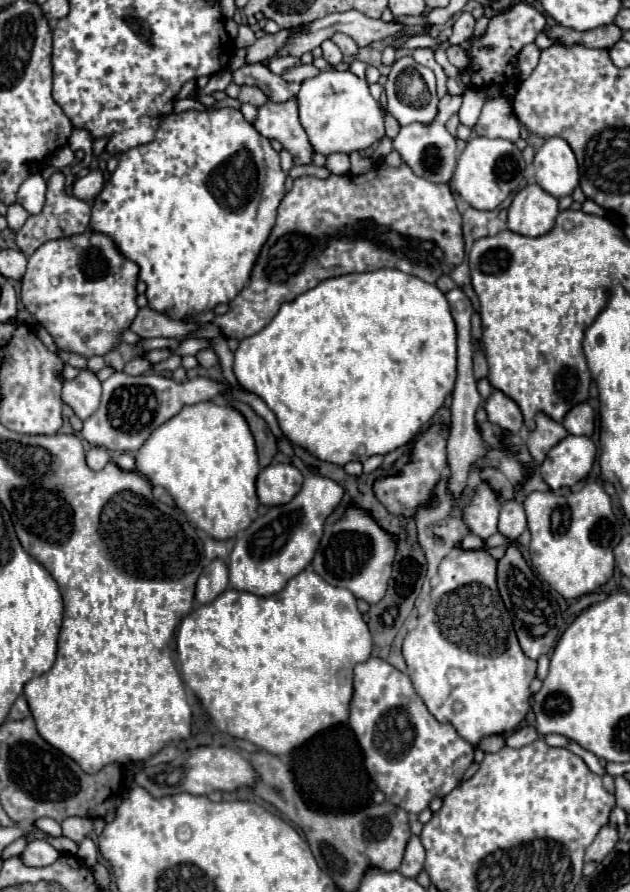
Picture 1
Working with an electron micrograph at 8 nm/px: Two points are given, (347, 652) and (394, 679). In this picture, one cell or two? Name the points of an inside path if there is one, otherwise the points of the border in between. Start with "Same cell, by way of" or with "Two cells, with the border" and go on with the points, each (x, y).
Two cells, with the border (348, 723), (349, 704), (351, 703), (351, 698), (353, 697), (353, 680), (355, 666), (358, 666), (361, 662), (366, 662), (372, 655)

